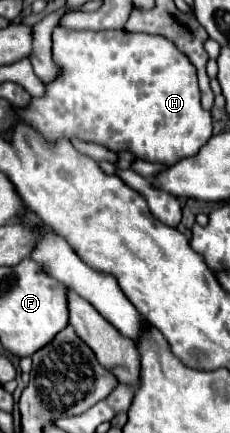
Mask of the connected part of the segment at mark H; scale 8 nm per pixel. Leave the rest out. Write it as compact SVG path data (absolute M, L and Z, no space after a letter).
M55 27L55 31L53 31L53 61L57 61L57 65L63 67L63 73L59 75L59 79L45 87L47 89L45 97L31 99L31 107L17 109L21 119L25 119L33 127L37 127L51 141L59 139L59 137L71 139L75 135L79 139L95 141L95 143L99 143L99 145L103 145L111 151L129 149L131 153L135 153L143 161L173 165L173 163L181 161L183 157L195 155L211 137L211 113L201 107L201 91L199 91L199 85L197 85L197 71L195 71L193 63L189 59L185 59L185 55L165 37L147 35L147 33L129 33L129 31L89 31L89 29L73 31L73 29L67 29L67 27Z

